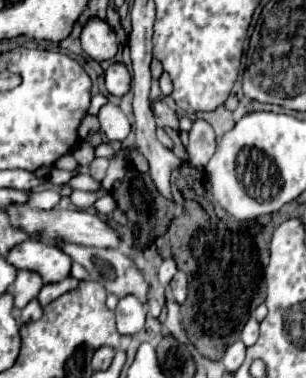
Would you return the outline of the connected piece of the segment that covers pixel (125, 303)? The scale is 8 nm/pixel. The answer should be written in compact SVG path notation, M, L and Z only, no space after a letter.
M134 296L120 298L114 312L116 312L116 326L118 326L120 334L130 336L130 334L136 334L144 328L146 308L138 298L134 298Z

